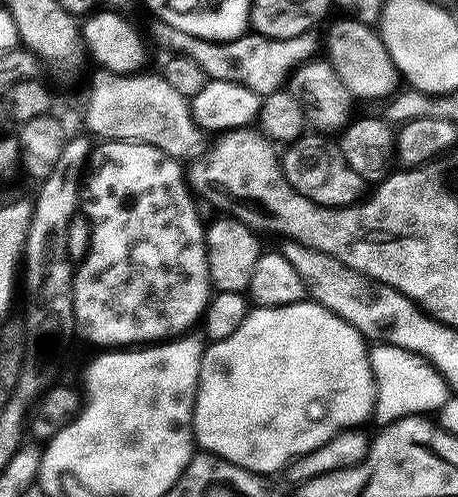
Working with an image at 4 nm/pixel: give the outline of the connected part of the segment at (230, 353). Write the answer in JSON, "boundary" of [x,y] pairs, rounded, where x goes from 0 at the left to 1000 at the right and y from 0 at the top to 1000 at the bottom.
{"boundary":[[[683,604],[640,608],[627,616],[568,616],[548,622],[533,652],[498,676],[498,684],[459,688],[443,702],[437,757],[432,759],[432,793],[424,799],[424,887],[448,911],[483,922],[552,954],[592,958],[622,948],[642,924],[659,913],[699,901],[716,885],[725,885],[745,865],[769,865],[788,859],[788,849],[808,849],[817,831],[817,751],[808,740],[808,704],[801,682],[769,652],[760,652],[742,636],[734,636],[716,620]]]}

